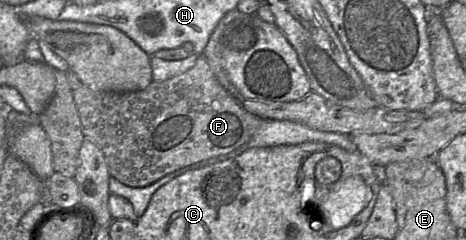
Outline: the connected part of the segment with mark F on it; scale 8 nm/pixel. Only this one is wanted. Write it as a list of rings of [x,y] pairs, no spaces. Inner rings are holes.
[[[203,54],[198,56],[196,63],[188,71],[171,77],[165,81],[152,81],[147,88],[135,92],[93,91],[84,85],[73,71],[67,70],[66,73],[75,106],[81,120],[81,127],[84,136],[97,144],[103,152],[110,176],[130,187],[145,187],[182,167],[192,165],[209,158],[226,155],[247,143],[258,130],[258,128],[262,125],[263,118],[248,112],[242,105],[241,101],[233,98],[219,83]]]

